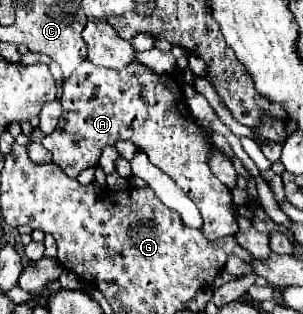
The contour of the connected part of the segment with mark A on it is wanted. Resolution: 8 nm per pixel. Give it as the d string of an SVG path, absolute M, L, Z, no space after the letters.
M83 61L75 73L63 83L63 95L61 95L63 113L59 119L57 129L51 135L43 137L43 147L53 155L53 161L63 167L63 171L69 177L77 177L83 169L89 165L97 165L103 147L115 145L117 141L131 141L141 149L149 161L159 167L163 173L167 173L183 191L185 195L197 205L203 217L203 235L211 241L223 239L223 237L235 237L239 231L237 215L233 211L233 197L219 179L215 179L213 171L209 169L209 157L213 151L213 143L209 133L197 125L195 117L191 115L187 107L187 99L181 91L181 85L171 75L157 75L145 65L131 65L125 69L103 69L95 67L89 61Z

